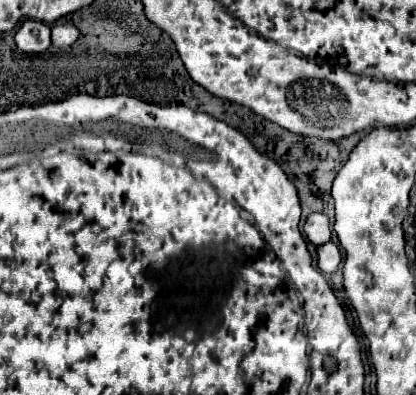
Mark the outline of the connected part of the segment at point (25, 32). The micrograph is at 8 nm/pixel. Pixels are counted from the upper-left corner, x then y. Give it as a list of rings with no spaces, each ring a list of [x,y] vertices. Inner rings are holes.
[[[24,21],[16,33],[16,45],[24,53],[42,53],[50,47],[50,27],[40,21]]]

